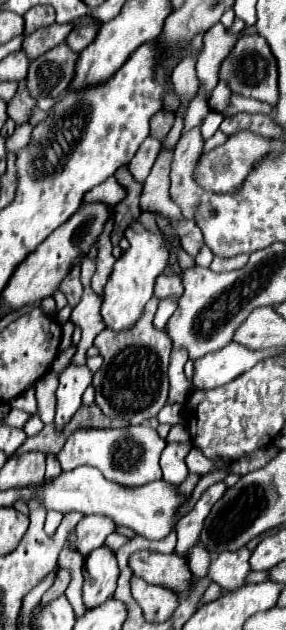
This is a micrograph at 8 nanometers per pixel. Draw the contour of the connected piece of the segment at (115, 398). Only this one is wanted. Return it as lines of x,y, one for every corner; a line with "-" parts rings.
151,298
145,304
145,310
137,320
137,324
131,326
129,330
115,332
111,328
105,328
95,338
95,346
105,358
101,370
93,376
97,400
105,402
97,406
103,410
103,414
129,420
129,424
141,424
143,420
157,416
167,402
167,390
169,390
167,366
171,354
171,338
167,336
167,332
153,328
153,316
157,304
159,300

